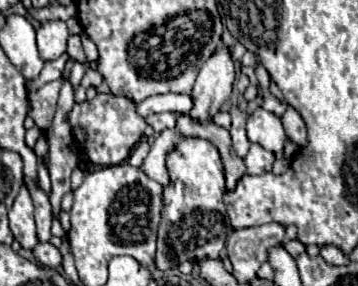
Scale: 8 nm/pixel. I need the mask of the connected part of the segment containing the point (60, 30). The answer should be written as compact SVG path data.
M47 21L37 29L37 47L43 61L53 61L67 51L67 25L63 21Z

